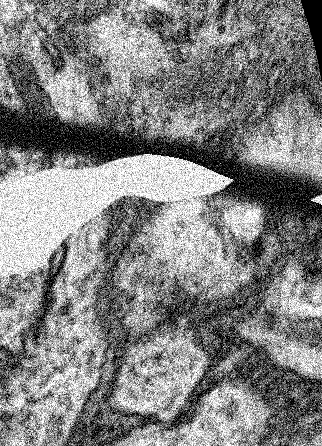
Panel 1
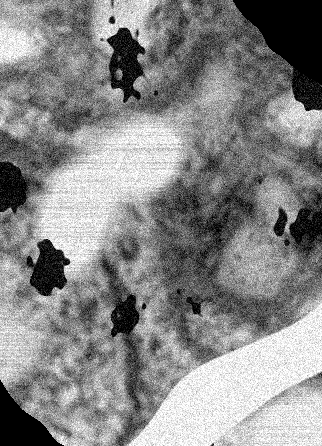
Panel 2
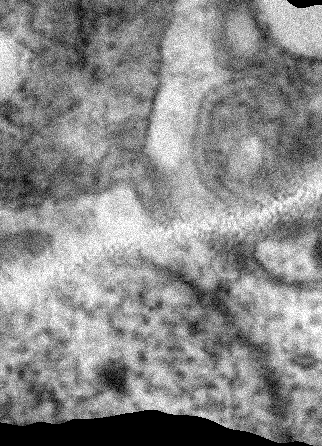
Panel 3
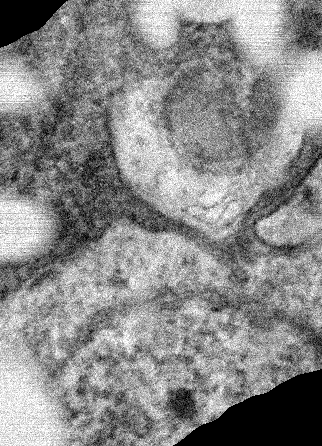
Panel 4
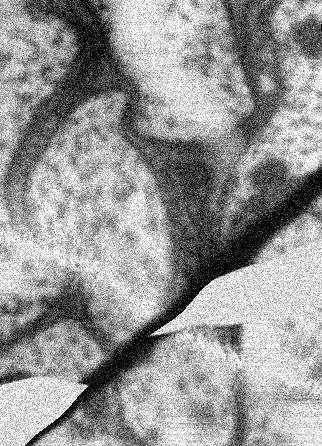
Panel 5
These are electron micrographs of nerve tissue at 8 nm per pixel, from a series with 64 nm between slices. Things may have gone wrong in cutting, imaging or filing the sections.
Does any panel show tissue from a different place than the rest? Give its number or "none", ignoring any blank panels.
5

